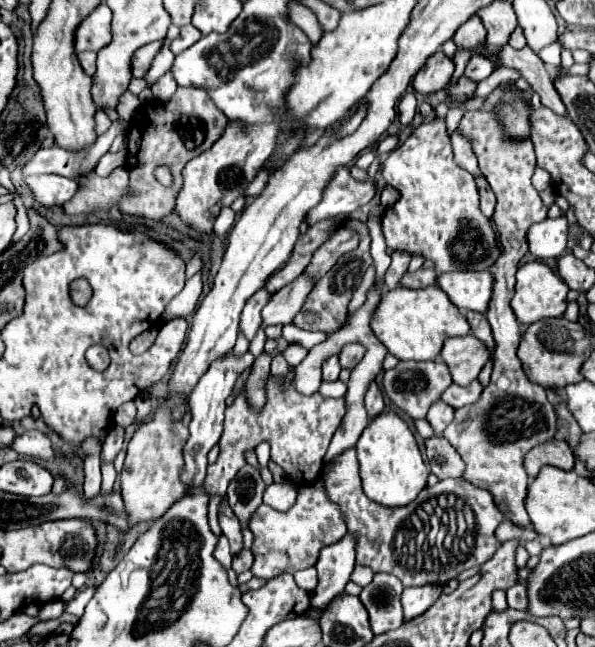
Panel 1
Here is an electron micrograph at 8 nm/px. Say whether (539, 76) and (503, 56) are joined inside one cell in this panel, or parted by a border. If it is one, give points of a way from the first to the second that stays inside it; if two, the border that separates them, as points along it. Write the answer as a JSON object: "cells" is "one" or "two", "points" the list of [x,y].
{"cells":"one","points":[[523,64]]}

